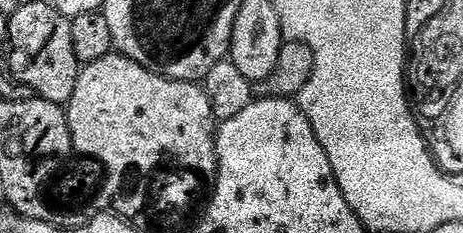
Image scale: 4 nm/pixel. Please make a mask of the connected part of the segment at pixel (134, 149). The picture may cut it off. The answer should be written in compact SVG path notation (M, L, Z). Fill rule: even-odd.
M124 55L105 56L79 71L76 90L66 108L66 117L70 123L74 152L91 161L102 156L102 160L110 164L110 184L106 184L106 192L102 196L105 204L118 204L125 209L134 203L135 194L140 186L144 186L146 172L150 172L151 166L166 156L183 160L185 164L190 164L190 168L198 168L208 177L213 177L218 171L218 155L214 149L216 117L206 97L205 87L185 80L166 80L144 70L144 66L132 62Z

